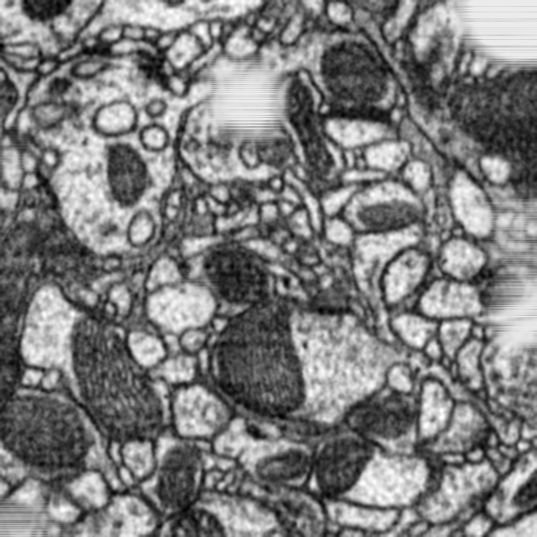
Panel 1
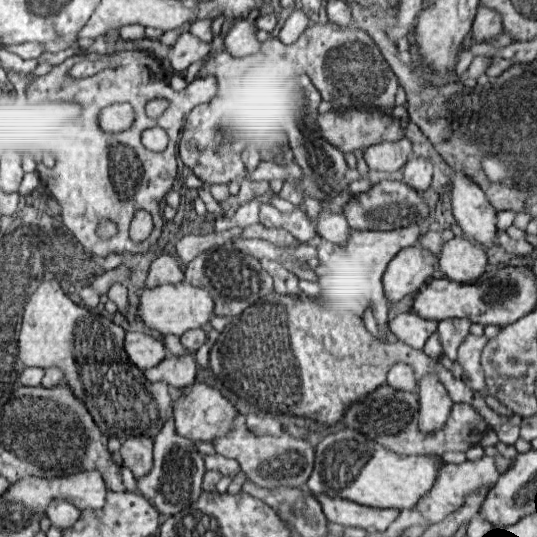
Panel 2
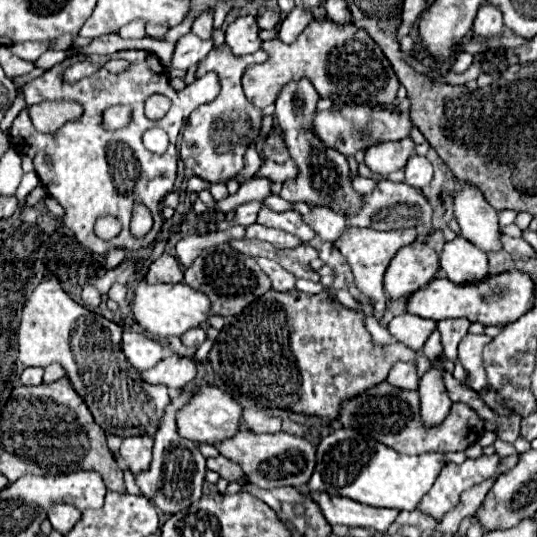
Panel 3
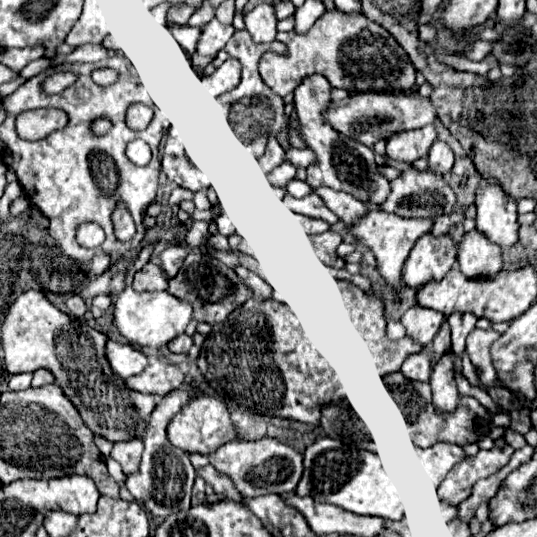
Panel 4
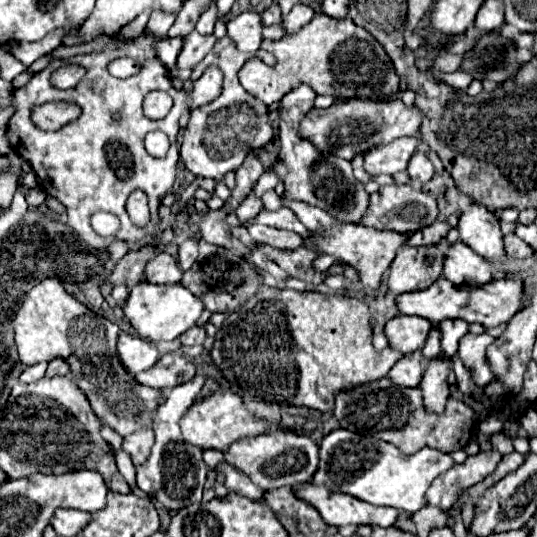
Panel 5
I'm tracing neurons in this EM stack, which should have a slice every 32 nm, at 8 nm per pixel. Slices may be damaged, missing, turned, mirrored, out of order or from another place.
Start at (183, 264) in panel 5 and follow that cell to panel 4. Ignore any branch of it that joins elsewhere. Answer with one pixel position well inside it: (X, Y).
(172, 258)

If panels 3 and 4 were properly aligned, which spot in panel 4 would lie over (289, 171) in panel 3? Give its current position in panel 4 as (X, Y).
(311, 158)

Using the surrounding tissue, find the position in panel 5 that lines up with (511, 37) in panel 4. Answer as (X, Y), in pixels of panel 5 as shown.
(489, 50)

